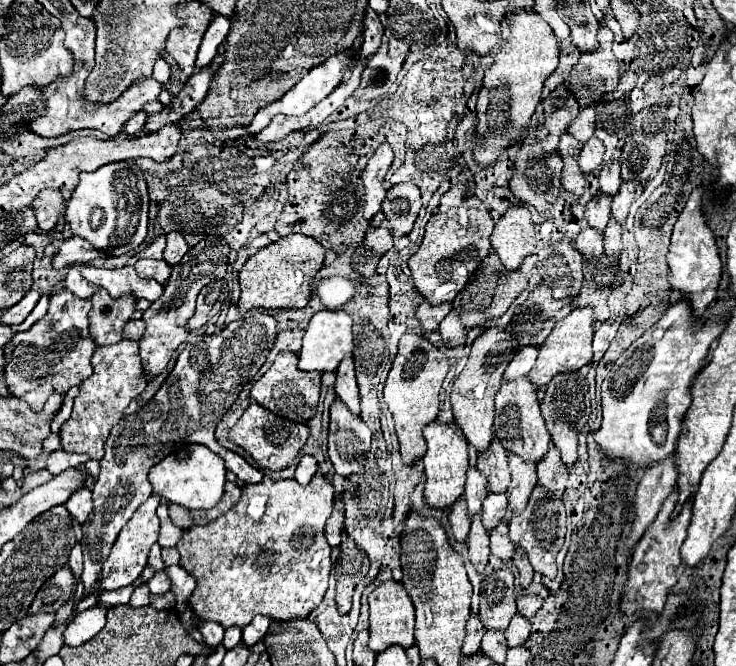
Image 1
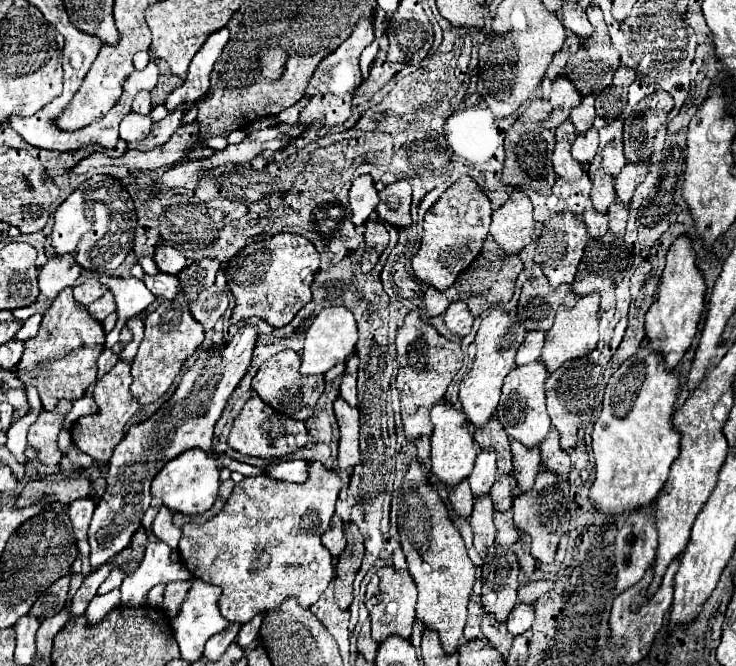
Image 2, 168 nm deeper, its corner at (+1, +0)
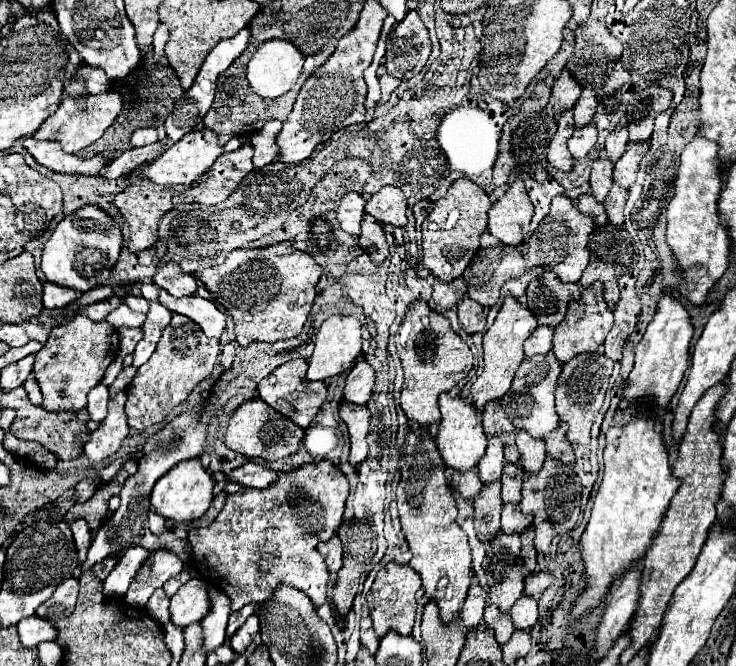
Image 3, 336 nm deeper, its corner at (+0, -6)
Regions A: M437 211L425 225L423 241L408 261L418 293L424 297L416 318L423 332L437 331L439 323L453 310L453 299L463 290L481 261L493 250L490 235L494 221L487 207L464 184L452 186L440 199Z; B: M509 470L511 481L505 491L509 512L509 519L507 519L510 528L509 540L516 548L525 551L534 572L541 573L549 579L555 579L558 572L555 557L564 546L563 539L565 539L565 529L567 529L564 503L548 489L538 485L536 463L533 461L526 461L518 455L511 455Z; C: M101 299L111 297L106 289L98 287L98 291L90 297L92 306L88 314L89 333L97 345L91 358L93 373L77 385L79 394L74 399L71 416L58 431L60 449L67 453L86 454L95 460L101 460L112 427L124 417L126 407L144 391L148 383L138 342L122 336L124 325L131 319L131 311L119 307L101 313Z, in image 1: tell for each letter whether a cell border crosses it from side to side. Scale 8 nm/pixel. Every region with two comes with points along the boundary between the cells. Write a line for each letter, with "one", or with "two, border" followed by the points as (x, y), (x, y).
A: two, border (424, 300), (426, 299), (433, 304), (440, 304), (445, 301), (451, 302)
B: two, border (537, 483), (528, 496), (524, 509), (517, 514), (509, 515)
C: two, border (124, 338), (113, 344), (97, 346)

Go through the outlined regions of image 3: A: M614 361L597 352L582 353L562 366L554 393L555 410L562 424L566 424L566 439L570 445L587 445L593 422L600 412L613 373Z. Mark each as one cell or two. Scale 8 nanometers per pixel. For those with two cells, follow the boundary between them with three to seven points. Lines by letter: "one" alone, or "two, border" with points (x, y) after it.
A: one

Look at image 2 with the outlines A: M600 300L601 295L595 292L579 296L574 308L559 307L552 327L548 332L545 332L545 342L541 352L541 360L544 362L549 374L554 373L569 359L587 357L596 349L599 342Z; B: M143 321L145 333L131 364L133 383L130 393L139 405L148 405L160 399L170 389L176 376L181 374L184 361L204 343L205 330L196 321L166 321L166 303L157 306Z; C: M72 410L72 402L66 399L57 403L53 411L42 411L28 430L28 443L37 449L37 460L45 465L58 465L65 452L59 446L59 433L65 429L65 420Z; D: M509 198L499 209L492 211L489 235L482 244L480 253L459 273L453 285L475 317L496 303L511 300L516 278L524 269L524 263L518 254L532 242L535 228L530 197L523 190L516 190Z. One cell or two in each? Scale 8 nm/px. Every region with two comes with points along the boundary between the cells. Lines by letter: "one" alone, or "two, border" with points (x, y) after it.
A: one
B: one
C: one
D: two, border (489, 233), (503, 250), (508, 253), (517, 254)

